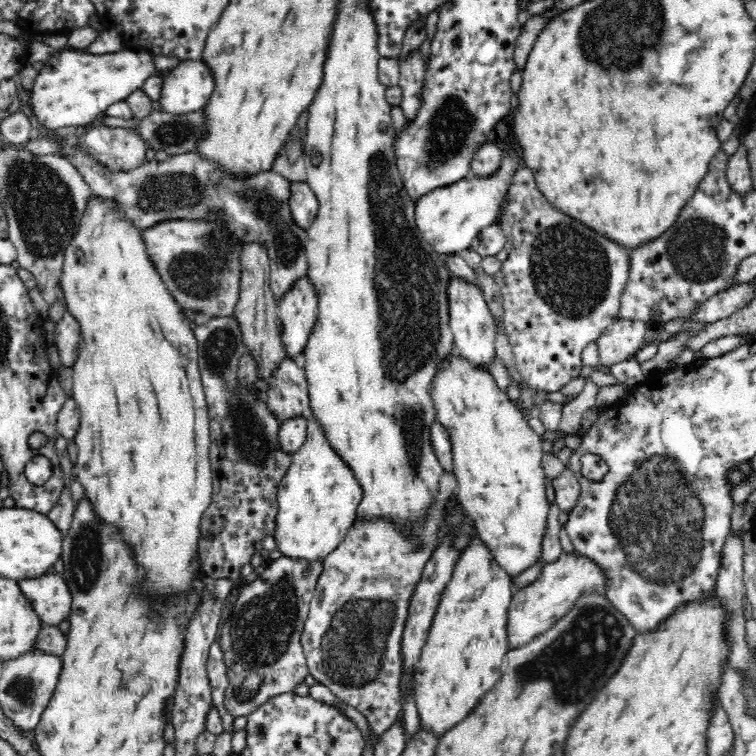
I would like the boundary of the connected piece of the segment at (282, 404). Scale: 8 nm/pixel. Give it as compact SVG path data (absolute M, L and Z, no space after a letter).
M286 358L270 376L267 405L279 422L304 417L310 412L309 382L304 368Z

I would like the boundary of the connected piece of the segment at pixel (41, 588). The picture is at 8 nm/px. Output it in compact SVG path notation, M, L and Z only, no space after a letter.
M50 572L40 578L18 581L41 626L58 627L72 614L72 593L62 575Z

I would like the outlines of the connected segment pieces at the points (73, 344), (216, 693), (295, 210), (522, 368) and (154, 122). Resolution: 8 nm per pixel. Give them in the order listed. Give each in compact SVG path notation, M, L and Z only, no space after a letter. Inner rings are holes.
M66 310L54 332L54 345L58 348L62 367L73 368L79 358L80 329L76 319Z
M217 641L211 644L207 671L212 689L212 705L216 708L216 711L218 711L220 719L222 719L224 733L232 737L236 733L236 730L234 730L235 717L228 713L225 706L224 693L224 691L229 687L228 667L226 667L221 646Z
M292 182L290 210L296 224L308 231L317 216L319 202L308 182Z
M525 164L511 176L507 203L498 224L504 231L508 258L493 278L504 299L503 327L512 348L516 370L532 390L558 392L570 380L580 376L584 367L584 348L600 338L619 317L621 299L631 270L629 248L554 207L540 192L532 169Z
M156 107L150 116L135 126L144 137L147 148L165 150L169 155L194 152L198 142L208 136L206 109L186 114L172 114Z

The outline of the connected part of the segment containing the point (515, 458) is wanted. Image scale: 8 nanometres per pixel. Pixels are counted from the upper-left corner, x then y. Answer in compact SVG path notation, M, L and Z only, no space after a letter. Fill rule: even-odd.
M460 355L451 357L446 363L441 365L441 372L436 374L434 378L434 386L432 386L432 397L434 397L434 405L436 405L436 420L444 425L452 437L452 454L453 470L452 473L458 477L458 492L457 500L460 504L461 510L471 519L474 525L474 532L482 539L482 542L490 549L495 561L511 576L518 576L523 573L525 569L532 568L532 566L542 565L542 542L546 536L546 528L548 528L548 510L550 509L550 502L546 496L546 474L542 467L542 439L538 434L528 425L526 413L520 411L509 399L506 392L502 392L500 387L496 384L490 372L480 371L480 369L470 365L464 361Z

